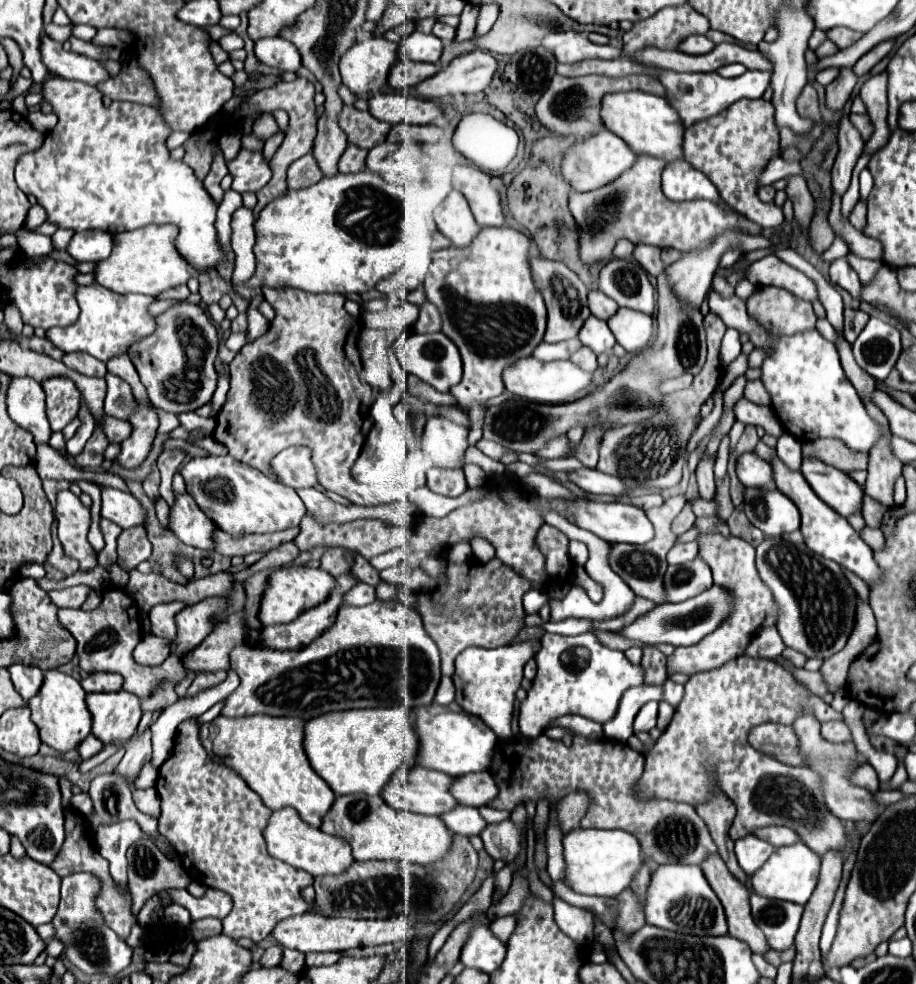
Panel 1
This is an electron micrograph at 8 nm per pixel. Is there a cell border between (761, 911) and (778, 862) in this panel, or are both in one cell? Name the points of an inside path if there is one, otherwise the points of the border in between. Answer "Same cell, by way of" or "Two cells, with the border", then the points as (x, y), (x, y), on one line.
Two cells, with the border (751, 892), (759, 894), (764, 898), (795, 902), (796, 904), (804, 905)

